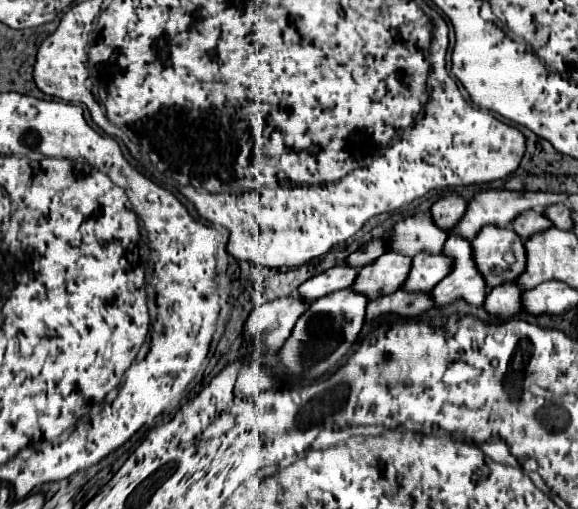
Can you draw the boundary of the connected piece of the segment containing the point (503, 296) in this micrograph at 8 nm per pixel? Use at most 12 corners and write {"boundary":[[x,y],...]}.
{"boundary":[[502,283],[486,297],[486,311],[514,317],[522,311],[524,289]]}

